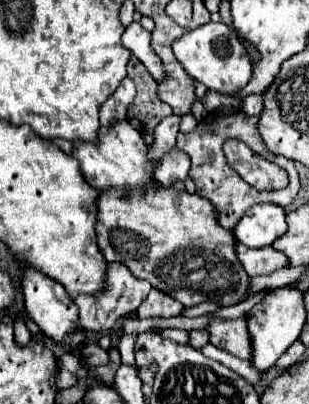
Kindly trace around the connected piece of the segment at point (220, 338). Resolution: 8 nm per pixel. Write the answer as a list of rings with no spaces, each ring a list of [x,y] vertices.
[[[244,317],[224,319],[224,321],[210,319],[208,333],[210,333],[210,343],[216,345],[218,349],[224,349],[246,361],[252,357],[252,345]]]

